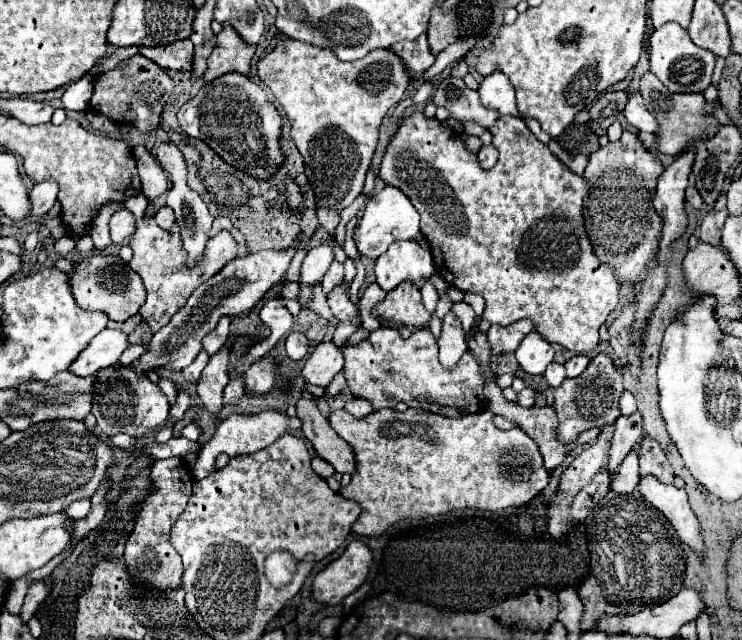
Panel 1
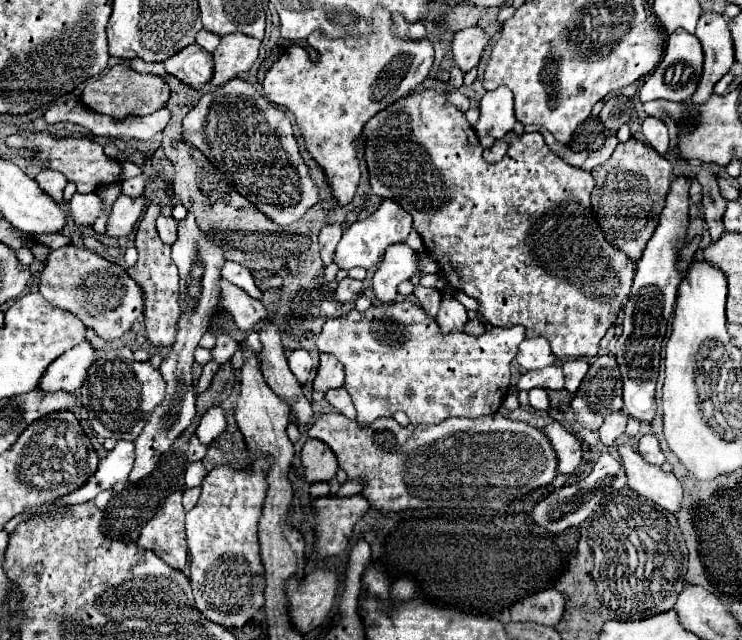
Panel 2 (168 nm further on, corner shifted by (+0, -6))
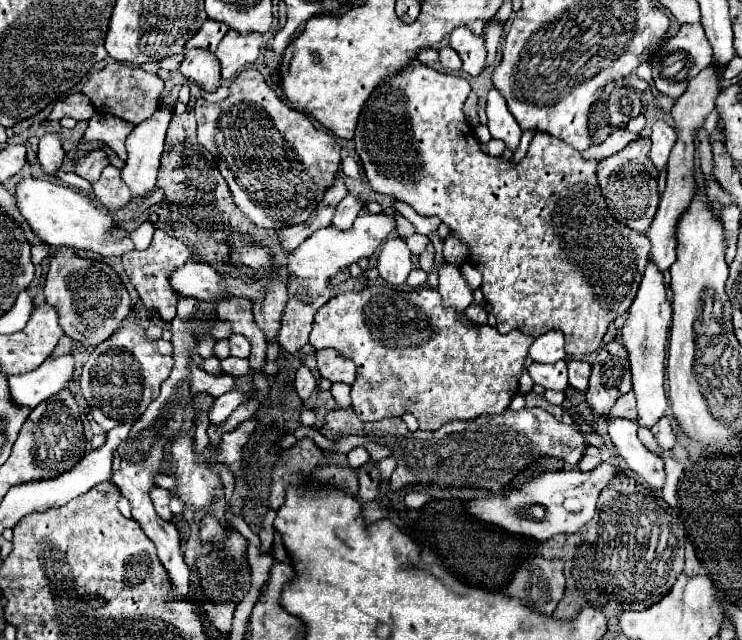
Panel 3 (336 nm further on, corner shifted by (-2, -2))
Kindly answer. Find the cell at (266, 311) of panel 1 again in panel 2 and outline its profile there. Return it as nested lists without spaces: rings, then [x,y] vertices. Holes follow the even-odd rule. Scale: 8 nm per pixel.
[[[220,280],[220,288],[220,304],[234,316],[234,324],[240,330],[250,332],[252,328],[256,328],[256,324],[266,320],[268,312],[260,300],[250,298],[242,288],[230,284],[228,280]]]

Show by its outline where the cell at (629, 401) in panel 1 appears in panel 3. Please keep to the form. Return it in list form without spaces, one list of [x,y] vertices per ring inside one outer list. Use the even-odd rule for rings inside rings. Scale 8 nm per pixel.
[[[640,428],[640,430],[638,430],[638,438],[640,438],[640,442],[642,442],[650,452],[662,454],[662,448],[656,444],[656,440],[654,440],[654,436],[652,436],[652,432],[650,432],[648,428]]]

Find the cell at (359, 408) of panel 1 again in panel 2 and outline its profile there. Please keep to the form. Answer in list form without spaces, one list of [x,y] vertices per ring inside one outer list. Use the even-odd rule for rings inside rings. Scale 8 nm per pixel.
[[[344,388],[328,390],[328,392],[326,392],[326,400],[328,400],[334,408],[338,408],[344,416],[348,416],[350,420],[356,420],[356,408],[354,408],[354,404],[352,404],[352,400],[350,400],[350,396],[348,396],[348,392],[346,392]]]

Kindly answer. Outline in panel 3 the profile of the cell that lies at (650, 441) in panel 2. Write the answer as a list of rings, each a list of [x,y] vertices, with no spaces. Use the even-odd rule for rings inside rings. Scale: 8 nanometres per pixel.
[[[666,416],[660,418],[658,424],[652,426],[652,434],[654,434],[656,440],[660,442],[662,450],[670,450],[670,448],[674,448],[674,444],[676,444],[676,432],[672,430],[672,422],[670,422],[670,418],[666,418]]]

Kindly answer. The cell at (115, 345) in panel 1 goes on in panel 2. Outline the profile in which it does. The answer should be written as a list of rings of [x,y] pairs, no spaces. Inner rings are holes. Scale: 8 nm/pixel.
[[[82,342],[74,346],[72,350],[64,352],[42,376],[38,388],[42,390],[66,390],[76,392],[82,386],[82,378],[86,378],[86,372],[90,364],[96,360],[96,348],[90,342]]]

